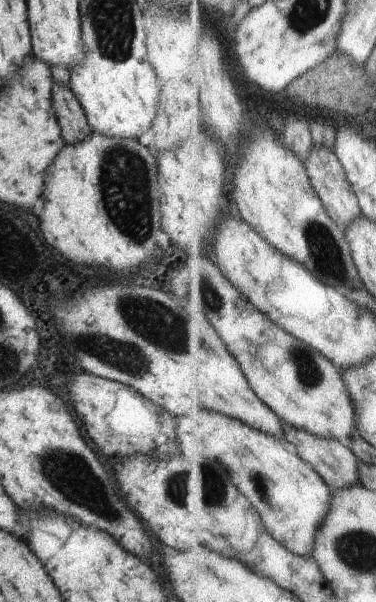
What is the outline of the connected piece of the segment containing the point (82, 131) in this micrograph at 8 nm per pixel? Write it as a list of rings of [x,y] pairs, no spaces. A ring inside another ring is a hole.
[[[53,82],[51,101],[63,142],[73,143],[91,133],[86,113],[70,86]]]

